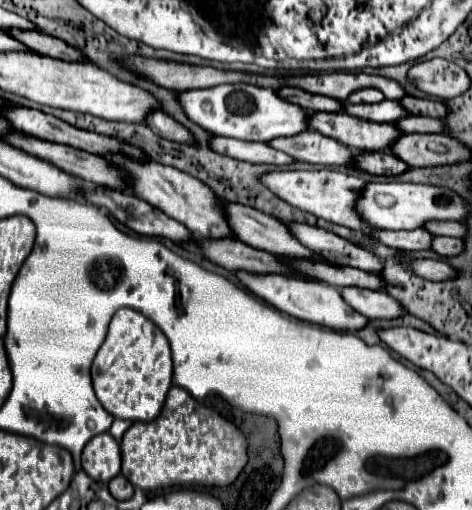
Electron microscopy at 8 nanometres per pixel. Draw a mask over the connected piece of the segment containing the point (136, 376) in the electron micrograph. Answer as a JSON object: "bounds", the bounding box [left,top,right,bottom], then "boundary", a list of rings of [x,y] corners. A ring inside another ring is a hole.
{"bounds":[91,308,173,422],"boundary":[[[121,308],[115,312],[107,338],[93,360],[91,376],[95,394],[111,416],[141,422],[155,420],[171,388],[173,364],[169,340],[147,316],[133,308]]]}

